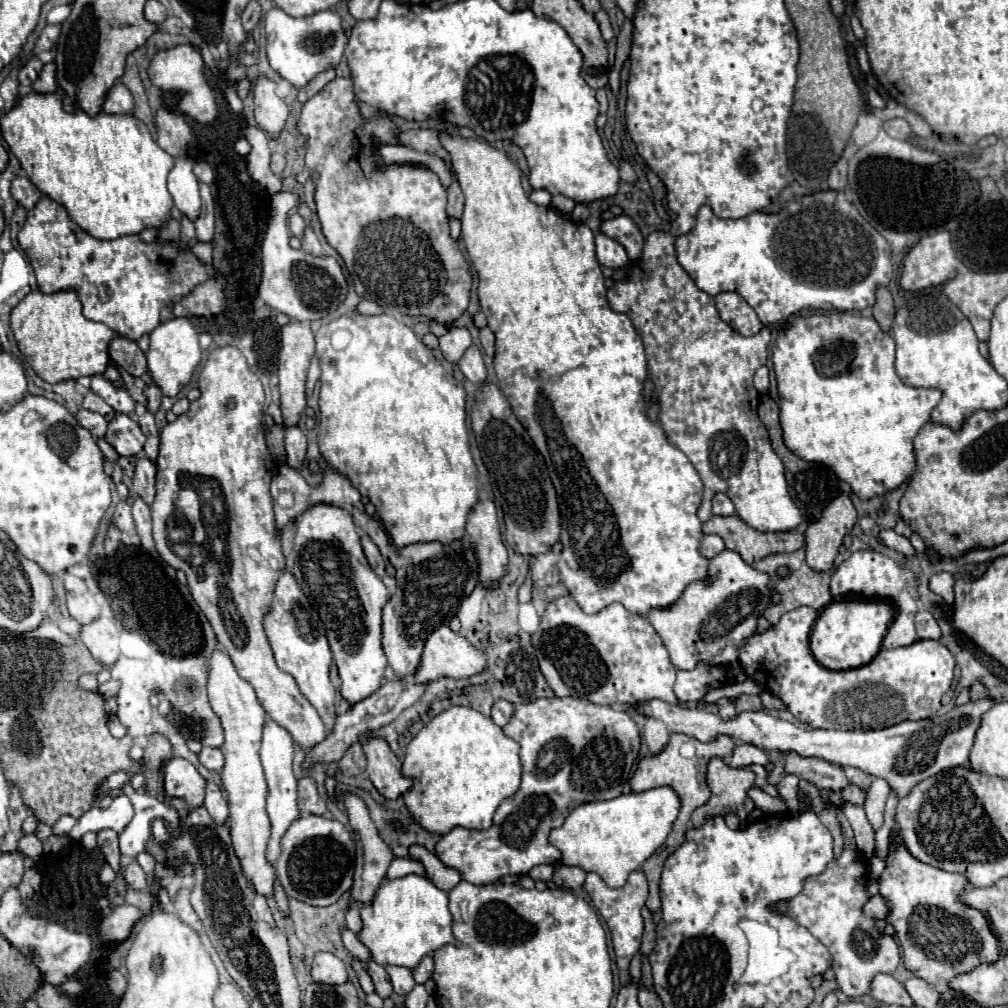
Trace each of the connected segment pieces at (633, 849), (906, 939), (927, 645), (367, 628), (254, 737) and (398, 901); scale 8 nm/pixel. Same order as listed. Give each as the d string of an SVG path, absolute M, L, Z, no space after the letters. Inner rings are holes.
M656 787L642 793L620 795L610 801L584 803L576 807L562 827L550 833L550 843L562 851L564 865L576 865L584 871L598 873L608 887L622 887L628 875L664 845L676 817L680 797L672 787Z
M892 829L890 841L892 847L886 857L886 869L878 879L880 897L888 907L886 921L896 929L904 967L926 983L932 983L940 993L946 993L948 983L956 975L998 959L998 939L982 911L960 901L960 895L970 887L964 873L948 873L928 863L920 863L904 847L902 835L896 829Z
M800 607L800 609L794 609L794 611L786 613L786 615L782 615L782 619L780 619L780 623L778 623L776 627L768 629L768 631L766 631L766 633L762 633L762 635L752 635L752 637L744 643L744 649L740 651L740 665L744 667L746 675L748 675L748 677L752 677L752 679L754 679L760 687L764 687L766 691L770 691L770 693L778 695L778 697L786 703L786 707L792 711L792 715L794 715L794 717L798 717L798 719L800 719L800 721L804 721L804 723L810 723L814 729L870 731L870 729L884 729L884 727L892 727L892 725L902 723L902 721L906 721L906 719L910 719L910 721L920 721L920 719L928 719L928 717L936 715L936 711L940 709L940 699L942 699L942 695L950 689L952 679L954 679L954 657L952 657L952 653L948 651L948 647L946 647L942 641L926 641L926 639L918 639L918 641L914 641L914 643L912 643L912 645L908 645L908 647L880 649L880 653L878 653L878 655L876 655L870 663L866 663L866 665L862 665L862 667L846 669L846 671L832 671L832 669L826 669L824 665L820 665L820 663L814 659L814 655L810 653L810 627L812 627L812 623L814 623L816 619L818 619L818 611L816 611L816 609L812 609L812 607Z
M314 505L296 519L292 575L326 625L330 651L342 677L342 697L356 703L372 695L382 685L388 667L382 649L382 607L390 601L390 591L368 567L348 511L334 505ZM312 541L326 545L308 545Z
M214 651L210 657L210 675L208 675L208 697L212 703L212 709L220 715L222 727L224 727L224 767L220 771L224 791L228 795L230 805L230 835L234 843L236 857L240 859L244 877L254 885L254 889L264 895L272 897L276 873L272 863L266 859L266 847L270 839L270 819L266 813L266 797L268 797L268 785L264 779L264 769L260 763L260 737L262 737L262 725L266 719L266 711L260 705L254 687L242 679L224 651Z
M422 875L386 879L378 889L374 903L362 907L360 915L364 929L358 937L372 951L372 959L380 965L404 965L414 969L424 955L434 953L438 947L454 941L448 893L434 887Z

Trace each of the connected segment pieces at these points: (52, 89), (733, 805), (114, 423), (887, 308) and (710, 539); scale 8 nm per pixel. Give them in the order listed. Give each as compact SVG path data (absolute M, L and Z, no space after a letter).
M44 65L38 81L32 85L34 93L40 93L40 95L48 95L48 93L56 93L58 87L56 87L56 79L54 79L54 65Z
M712 757L708 763L708 787L712 791L712 799L694 811L694 827L700 827L706 819L724 815L728 811L744 821L754 809L746 795L752 785L754 773L750 769L734 769L720 757Z
M118 413L110 421L104 439L124 457L140 455L144 449L144 443L146 443L146 435L142 433L140 425L124 413Z
M878 287L876 289L876 303L874 303L874 319L878 321L882 331L890 331L892 321L894 321L894 301L888 291L888 287Z
M704 536L700 549L702 549L702 555L704 557L712 559L712 557L716 557L718 553L725 550L725 544L719 536Z

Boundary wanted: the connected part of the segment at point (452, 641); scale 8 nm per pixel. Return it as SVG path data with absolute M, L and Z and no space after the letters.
M448 625L438 627L424 645L424 655L422 655L422 663L414 675L416 683L428 683L440 677L448 677L448 679L468 679L472 675L482 673L488 667L488 659L486 659L486 651L478 649L476 645L472 645L466 637L462 637L460 633L454 633Z

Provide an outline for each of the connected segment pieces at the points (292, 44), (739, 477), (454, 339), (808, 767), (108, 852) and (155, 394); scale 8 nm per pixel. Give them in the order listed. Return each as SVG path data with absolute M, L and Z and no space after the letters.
M274 7L266 13L266 37L268 37L268 59L274 71L278 71L294 87L304 87L318 73L336 67L342 59L346 47L346 35L342 29L342 19L336 11L320 11L310 17L290 17L282 9Z
M652 231L644 243L642 259L632 267L630 279L608 289L608 303L614 311L628 315L644 339L650 367L648 371L656 385L656 397L660 399L660 423L668 439L692 461L704 483L704 497L698 517L710 519L712 497L716 493L726 493L736 505L738 517L756 531L792 531L802 525L804 515L788 493L784 465L770 445L766 427L760 423L758 391L752 385L756 369L766 365L768 359L770 329L764 327L760 333L744 337L724 323L716 311L714 299L700 291L696 283L692 283L692 277L680 267L674 243L676 239L670 233Z
M466 327L450 329L438 341L440 341L440 351L442 351L444 359L450 361L450 363L458 363L458 359L464 355L464 351L472 345L470 331Z
M786 751L782 755L784 755L786 773L794 773L796 777L802 777L802 779L814 783L818 789L840 791L850 783L840 767L836 767L824 759L802 757L802 755L796 755L794 751Z
M104 829L98 833L98 847L106 855L106 861L114 871L120 869L120 849L118 849L118 833L112 829Z
M150 381L148 383L148 389L146 389L146 399L148 399L148 411L150 413L156 413L160 409L160 399L162 399L162 393L160 389Z

